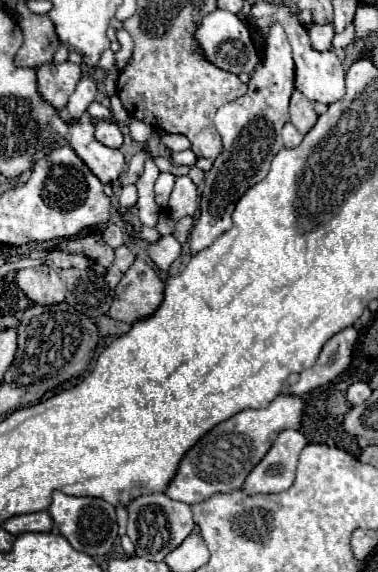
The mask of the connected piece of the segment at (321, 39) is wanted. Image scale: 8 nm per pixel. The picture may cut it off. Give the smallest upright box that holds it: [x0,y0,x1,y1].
[308,24,334,52]

